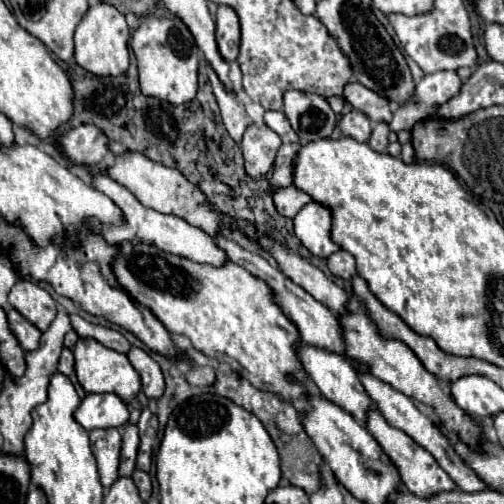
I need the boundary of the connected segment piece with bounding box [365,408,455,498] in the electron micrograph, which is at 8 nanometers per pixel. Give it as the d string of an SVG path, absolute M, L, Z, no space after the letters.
M369 408L367 410L367 420L365 420L365 428L367 432L377 440L377 444L383 448L383 452L391 458L393 466L397 468L403 484L421 498L429 498L437 492L447 492L447 490L455 490L455 482L451 482L451 478L447 478L447 472L435 462L435 458L431 458L431 454L427 454L427 450L423 450L419 444L411 442L411 438L407 438L407 434L403 434L401 430L395 430L393 426L387 426L385 418L379 414L377 408Z

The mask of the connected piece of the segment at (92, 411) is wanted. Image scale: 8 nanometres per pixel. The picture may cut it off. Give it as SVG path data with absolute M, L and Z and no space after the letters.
M87 394L75 412L75 420L85 430L119 428L127 424L127 404L117 394Z

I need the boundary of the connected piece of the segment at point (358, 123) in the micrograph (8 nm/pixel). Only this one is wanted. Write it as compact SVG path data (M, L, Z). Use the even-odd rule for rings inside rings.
M351 110L347 114L343 114L341 122L339 122L339 128L345 136L351 136L355 138L357 142L367 142L369 136L371 136L371 124L369 124L369 118L359 112L359 110Z

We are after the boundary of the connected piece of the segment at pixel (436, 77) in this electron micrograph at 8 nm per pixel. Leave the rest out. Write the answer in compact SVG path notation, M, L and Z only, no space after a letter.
M435 72L425 74L423 80L415 86L415 94L407 106L399 106L389 124L393 132L411 130L419 120L425 120L435 114L435 108L451 100L461 88L457 72Z

